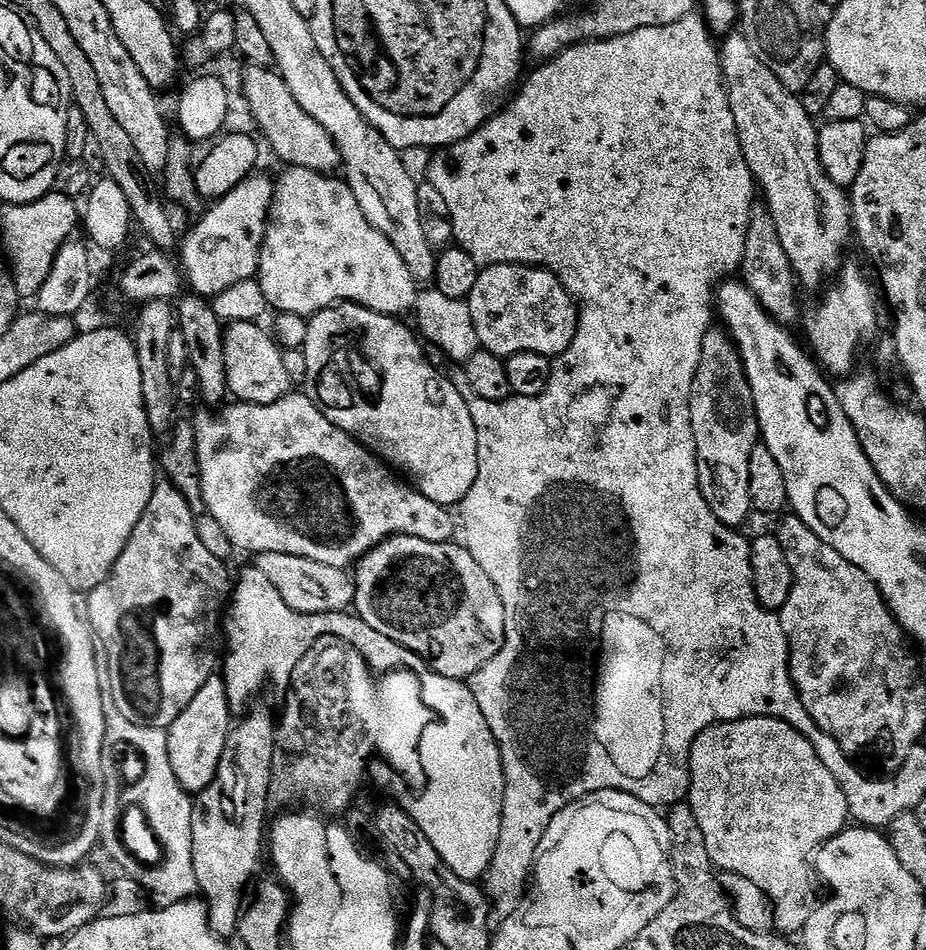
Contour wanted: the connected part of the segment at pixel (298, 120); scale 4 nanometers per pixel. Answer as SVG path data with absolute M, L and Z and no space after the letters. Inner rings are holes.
M255 66L247 69L244 76L244 96L248 99L248 108L256 119L258 127L264 131L270 147L276 151L276 156L281 160L281 165L294 168L305 168L325 174L332 174L341 167L340 151L334 138L294 98L294 94L286 86L283 76L279 71Z

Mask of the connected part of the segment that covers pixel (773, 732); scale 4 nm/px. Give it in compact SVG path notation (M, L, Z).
M748 716L745 720L735 720L729 724L715 724L702 730L702 734L698 734L692 747L688 773L690 774L690 786L686 802L694 810L694 818L698 818L702 838L706 838L706 854L710 854L713 865L720 872L733 872L754 882L754 886L759 886L772 899L772 904L776 908L776 928L781 933L803 933L806 922L810 922L813 912L818 907L816 892L812 889L814 872L810 867L810 854L815 854L827 840L834 838L839 832L843 832L850 820L846 794L840 783L834 778L834 774L830 774L830 770L826 770L826 766L822 766L822 758L818 758L814 746L810 746L808 739L802 734L798 734L798 730L794 730L786 722L774 719L773 716Z

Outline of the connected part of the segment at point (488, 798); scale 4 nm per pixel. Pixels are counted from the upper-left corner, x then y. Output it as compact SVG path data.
M428 670L428 673L423 673L420 676L420 685L424 691L424 705L429 710L429 713L434 714L440 719L440 724L433 723L430 731L425 739L420 742L420 757L422 758L422 770L426 783L423 785L420 797L410 805L410 811L414 822L422 830L422 834L426 834L426 838L430 838L430 842L434 846L434 850L438 850L438 854L442 858L442 862L446 862L446 866L454 874L458 874L458 878L470 880L473 882L479 881L488 871L490 862L494 858L494 850L498 846L498 838L500 837L500 827L502 826L502 806L504 805L504 767L500 761L500 748L496 744L492 731L490 730L486 718L482 714L482 710L478 710L478 702L474 698L471 687L463 680L455 680L454 678L446 678L442 674L438 674L435 670Z

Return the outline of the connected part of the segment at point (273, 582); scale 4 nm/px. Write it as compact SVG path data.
M273 552L259 553L255 557L254 567L270 578L270 586L282 594L282 602L286 602L290 610L302 614L326 614L347 612L353 607L356 585L345 569L326 566L326 562L314 562L310 558L298 558L294 554Z

